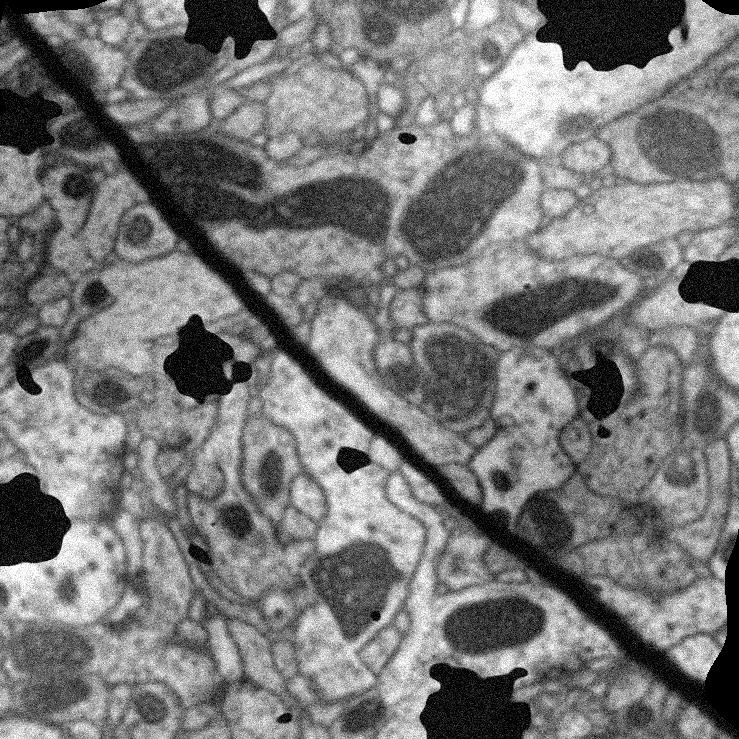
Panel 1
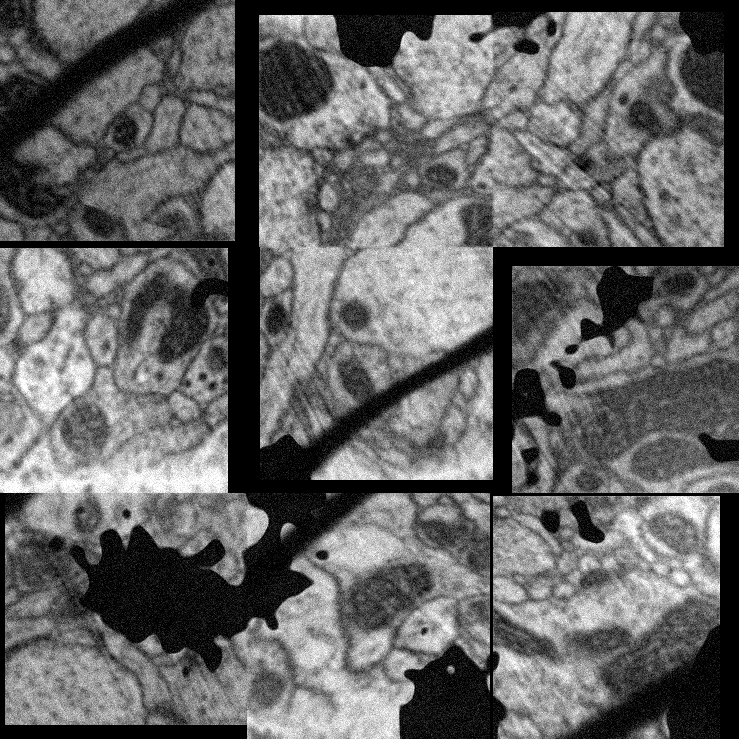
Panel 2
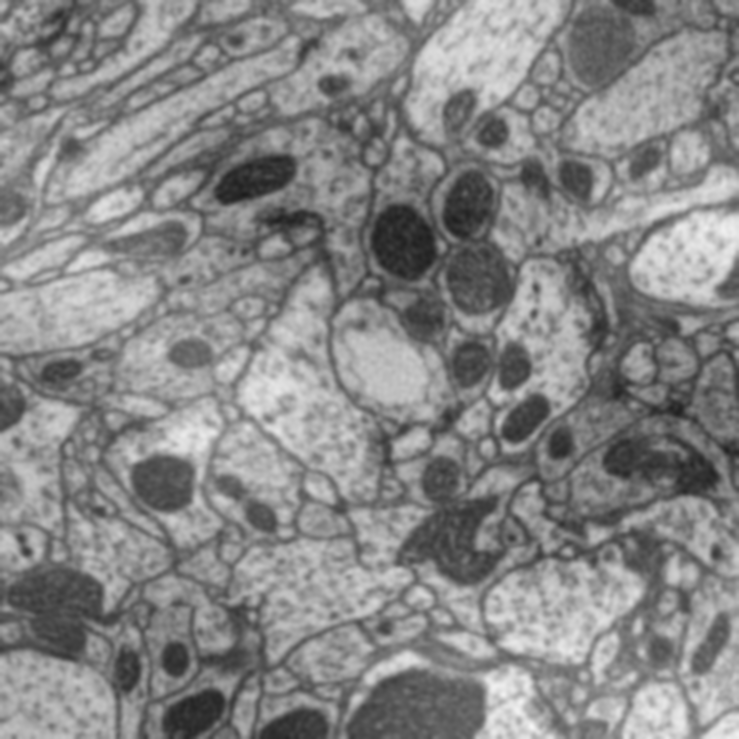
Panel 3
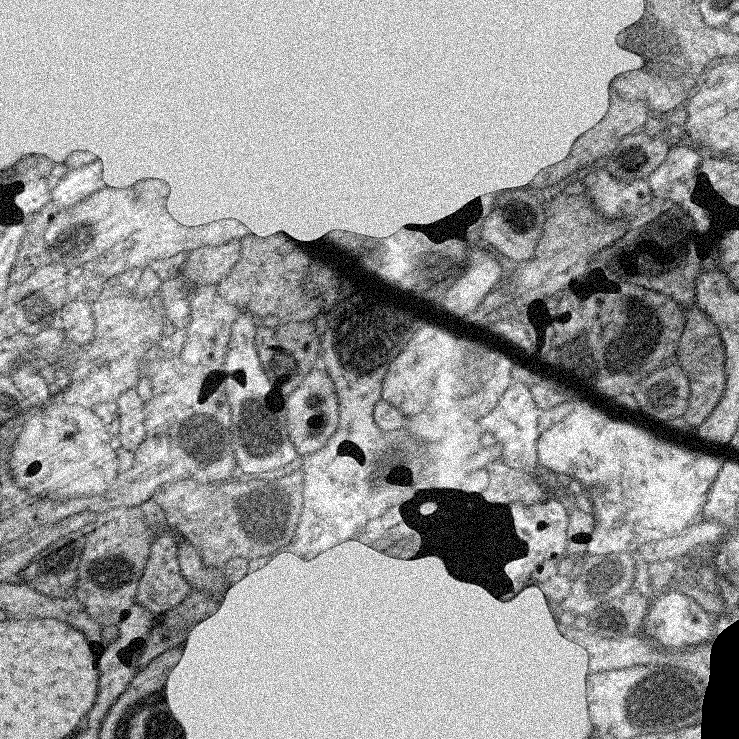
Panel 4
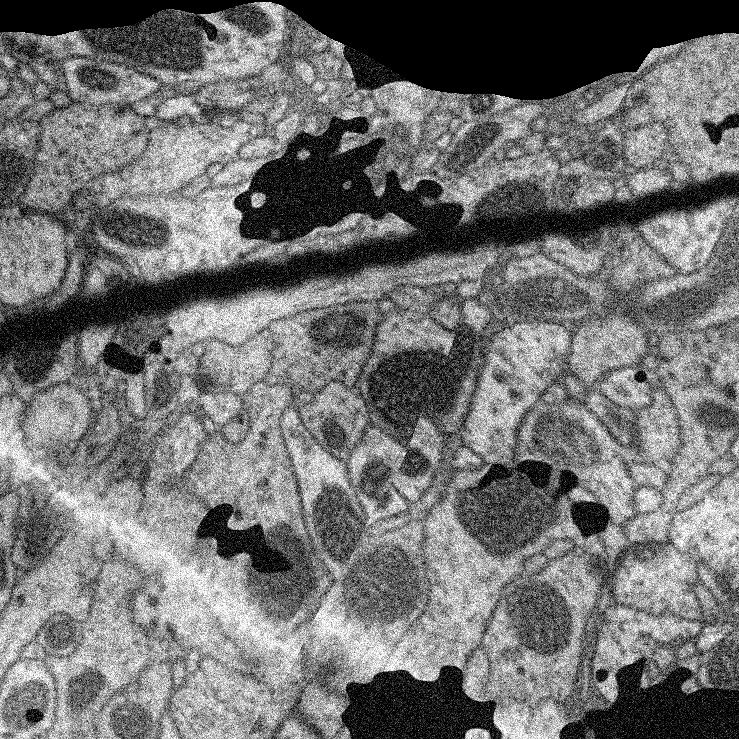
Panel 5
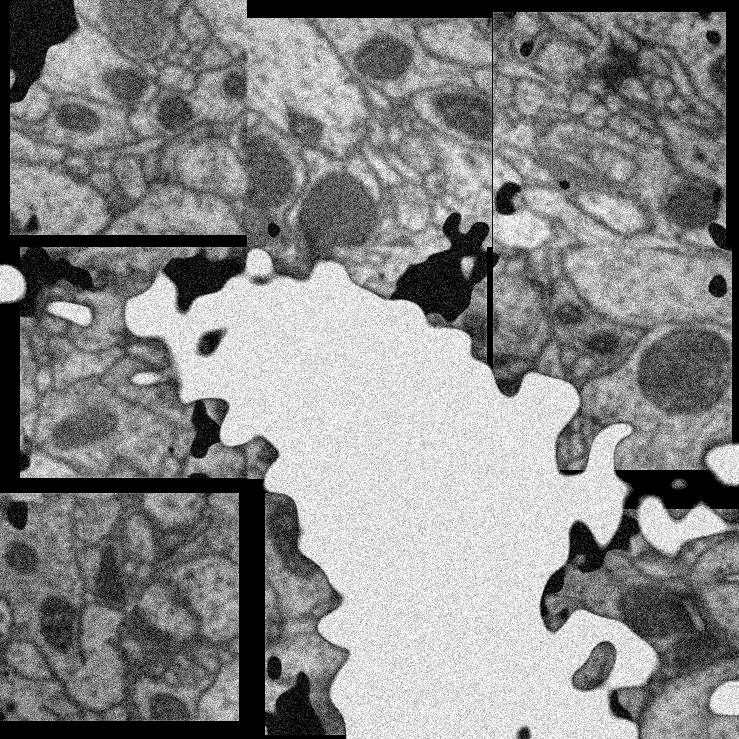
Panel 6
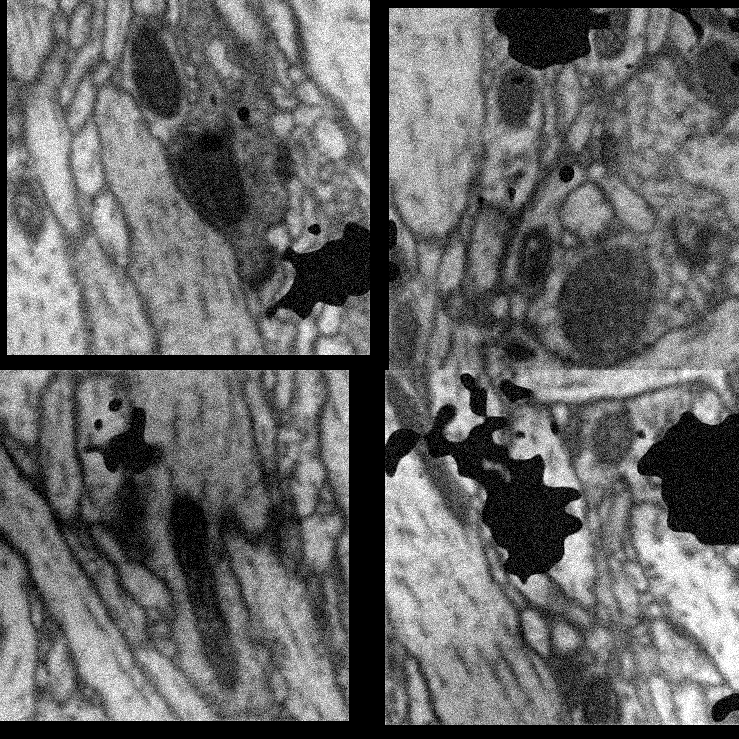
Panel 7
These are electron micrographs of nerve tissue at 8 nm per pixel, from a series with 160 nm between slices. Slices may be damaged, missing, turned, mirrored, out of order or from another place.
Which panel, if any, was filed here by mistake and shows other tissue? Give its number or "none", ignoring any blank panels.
7

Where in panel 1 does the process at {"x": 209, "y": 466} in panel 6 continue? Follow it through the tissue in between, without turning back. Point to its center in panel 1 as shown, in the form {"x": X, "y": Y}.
{"x": 523, "y": 459}

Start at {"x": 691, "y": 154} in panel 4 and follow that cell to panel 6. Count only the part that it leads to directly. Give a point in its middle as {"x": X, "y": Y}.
{"x": 82, "y": 125}

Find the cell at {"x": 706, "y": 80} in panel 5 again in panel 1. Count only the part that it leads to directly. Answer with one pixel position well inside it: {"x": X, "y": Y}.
{"x": 696, "y": 132}

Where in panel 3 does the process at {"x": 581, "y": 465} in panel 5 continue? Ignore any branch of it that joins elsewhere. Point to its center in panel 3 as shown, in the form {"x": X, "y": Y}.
{"x": 474, "y": 422}

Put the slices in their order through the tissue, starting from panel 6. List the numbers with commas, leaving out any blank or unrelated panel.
6, 3, 1, 2, 4, 5

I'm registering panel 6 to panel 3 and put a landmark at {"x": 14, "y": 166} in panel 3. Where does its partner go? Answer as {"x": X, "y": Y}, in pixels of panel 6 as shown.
{"x": 680, "y": 156}

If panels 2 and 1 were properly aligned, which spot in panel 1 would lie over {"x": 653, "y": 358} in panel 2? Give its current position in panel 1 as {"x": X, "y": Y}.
{"x": 145, "y": 123}

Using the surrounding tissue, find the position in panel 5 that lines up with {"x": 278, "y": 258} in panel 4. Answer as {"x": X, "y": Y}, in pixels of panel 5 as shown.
{"x": 303, "y": 347}

